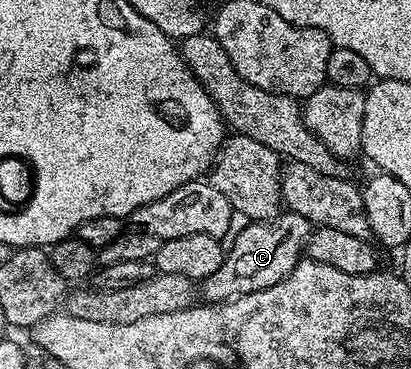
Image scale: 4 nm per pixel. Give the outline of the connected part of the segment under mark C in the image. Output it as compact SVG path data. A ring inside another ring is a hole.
M291 212L281 213L270 222L254 222L248 225L246 232L234 240L234 244L225 253L222 268L214 276L199 283L198 290L203 301L208 304L231 302L254 292L262 292L278 284L305 257L308 238L313 232L312 223L302 216Z

